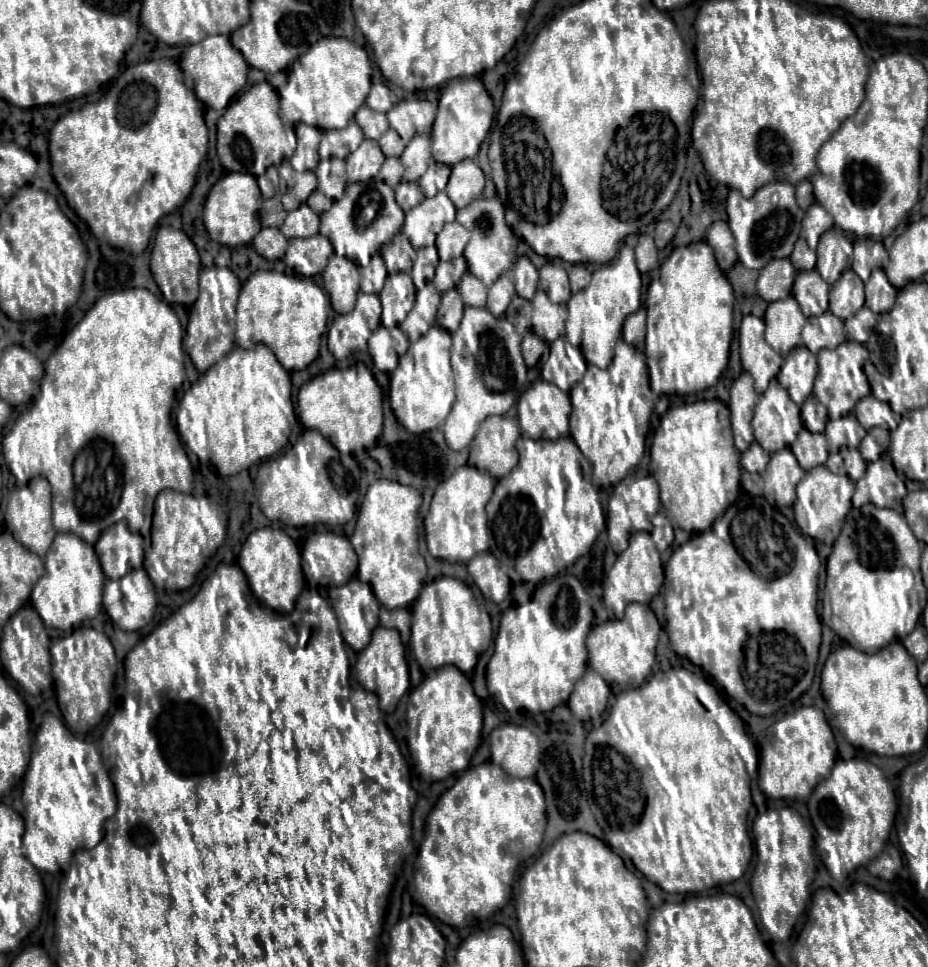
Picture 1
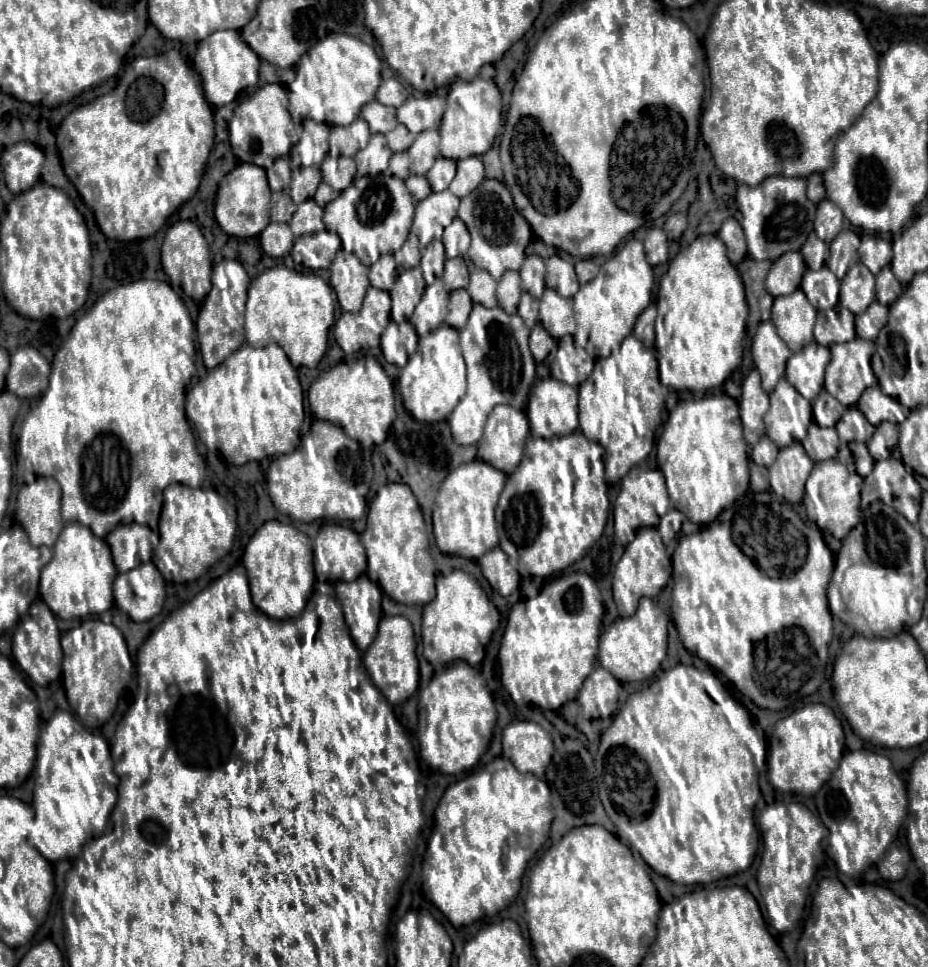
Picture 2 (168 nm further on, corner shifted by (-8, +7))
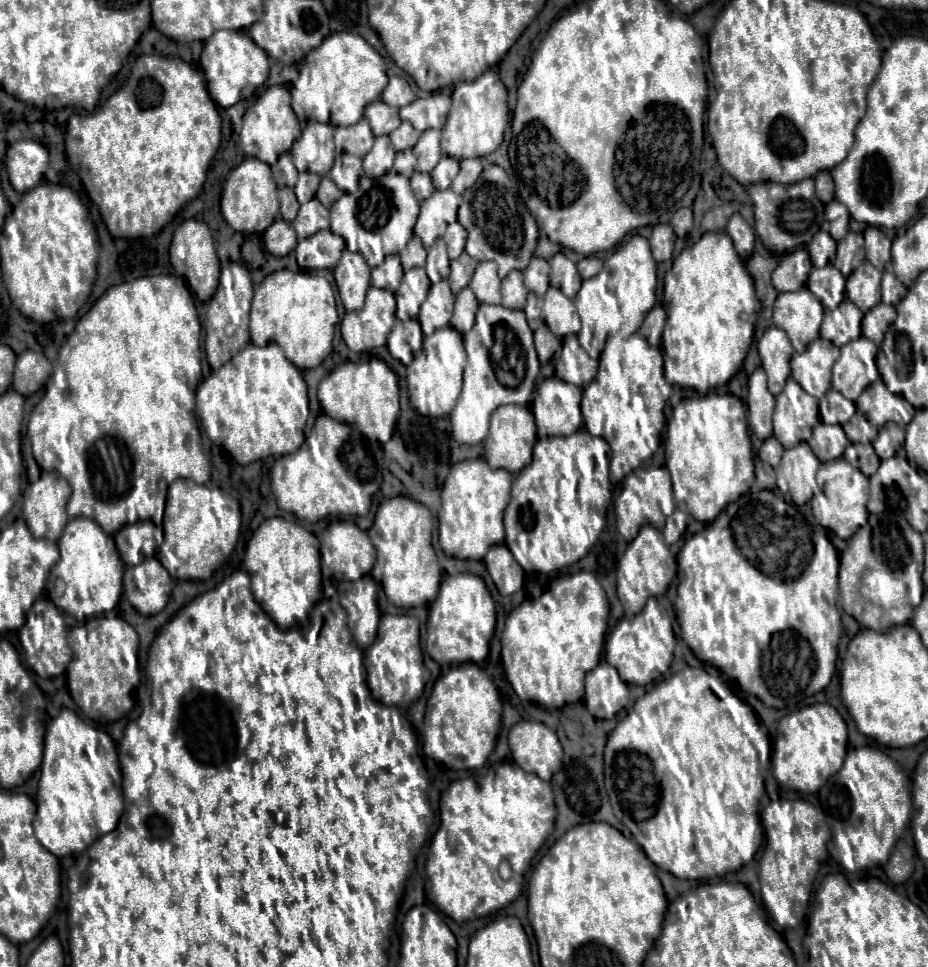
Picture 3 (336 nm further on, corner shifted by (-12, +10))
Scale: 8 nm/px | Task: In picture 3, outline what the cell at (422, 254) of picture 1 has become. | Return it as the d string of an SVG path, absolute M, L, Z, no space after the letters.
M439 238L429 254L427 254L427 264L425 264L425 272L429 276L429 280L433 284L437 284L439 280L445 280L449 276L449 256L447 256L447 246L445 242Z

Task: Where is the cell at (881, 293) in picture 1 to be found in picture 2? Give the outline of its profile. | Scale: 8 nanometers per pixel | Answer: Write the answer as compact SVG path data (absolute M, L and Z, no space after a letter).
M883 267L877 275L877 301L883 305L891 305L903 293L901 283L895 279L891 267Z

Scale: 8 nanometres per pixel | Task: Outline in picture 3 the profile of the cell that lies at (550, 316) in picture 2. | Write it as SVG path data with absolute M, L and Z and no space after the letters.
M549 288L543 296L541 316L551 332L555 332L555 336L559 338L567 334L577 334L581 328L573 300L567 298L559 288Z

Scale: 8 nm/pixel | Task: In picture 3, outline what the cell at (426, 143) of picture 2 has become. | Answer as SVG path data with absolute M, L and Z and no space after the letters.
M427 130L421 134L419 142L413 146L419 172L431 172L439 162L441 158L439 142L441 142L441 130Z

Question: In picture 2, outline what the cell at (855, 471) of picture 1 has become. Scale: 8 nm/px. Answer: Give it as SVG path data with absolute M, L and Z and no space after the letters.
M853 441L853 443L849 443L843 447L847 447L847 449L851 451L853 465L855 465L855 469L847 467L849 473L857 473L857 475L861 475L861 479L864 480L864 478L871 473L873 463L875 463L873 457L871 457L871 453L869 453L869 449L867 449L867 445L865 445L865 443L857 443L857 441Z

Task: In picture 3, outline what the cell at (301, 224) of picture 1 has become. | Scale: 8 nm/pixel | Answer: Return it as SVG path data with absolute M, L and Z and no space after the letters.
M313 198L301 206L297 218L291 224L293 224L299 238L311 236L319 230L329 228L329 210L323 204L319 204L317 198Z

